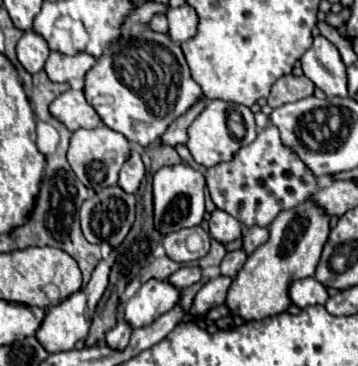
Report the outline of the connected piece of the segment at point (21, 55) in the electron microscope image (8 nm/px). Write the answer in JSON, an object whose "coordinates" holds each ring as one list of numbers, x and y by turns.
{"coordinates":[[26,31,22,35,22,39,18,41,18,45,16,45,18,61,22,63,22,67,30,75,38,73,44,67,44,63,48,59,48,53,50,53,48,43,38,33,34,33,34,31]]}

